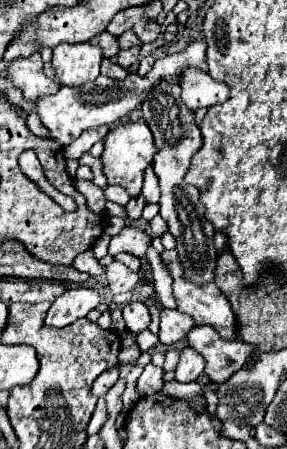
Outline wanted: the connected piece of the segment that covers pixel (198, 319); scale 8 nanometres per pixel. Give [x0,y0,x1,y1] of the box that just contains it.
[160,250,238,338]

